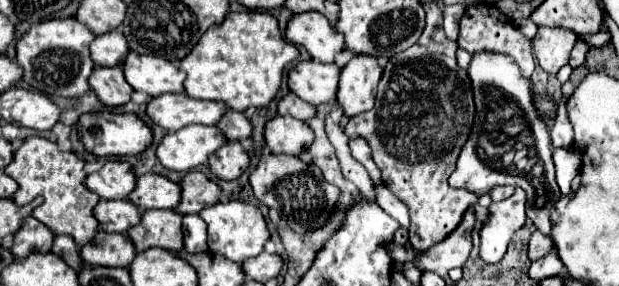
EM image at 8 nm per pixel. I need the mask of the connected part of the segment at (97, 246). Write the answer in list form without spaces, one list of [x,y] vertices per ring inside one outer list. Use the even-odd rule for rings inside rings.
[[[99,232],[95,240],[81,248],[81,256],[91,266],[129,266],[137,256],[135,246],[127,234]]]

